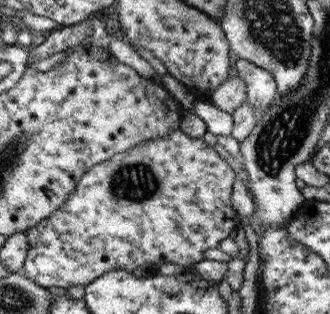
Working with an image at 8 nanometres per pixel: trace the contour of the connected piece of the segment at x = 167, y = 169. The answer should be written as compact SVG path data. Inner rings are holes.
M180 129L171 132L169 136L151 138L139 142L132 149L113 155L107 161L103 161L89 168L83 174L83 177L79 178L78 185L71 192L71 198L67 198L67 201L63 202L59 206L59 209L55 210L49 217L41 220L39 224L35 224L35 227L25 232L27 235L27 243L29 243L29 250L27 250L27 257L24 263L25 273L27 273L29 279L41 287L62 287L69 289L75 285L86 286L100 275L103 275L103 273L107 273L107 271L123 269L123 271L133 272L143 263L147 266L151 265L153 271L157 270L161 265L165 265L165 263L182 266L187 266L190 263L196 265L205 260L205 251L207 249L219 248L221 241L231 237L230 234L241 225L241 218L231 204L231 191L235 177L236 174L233 172L231 166L229 166L229 163L219 153L215 152L215 149L207 145L205 140L191 139L191 136Z

